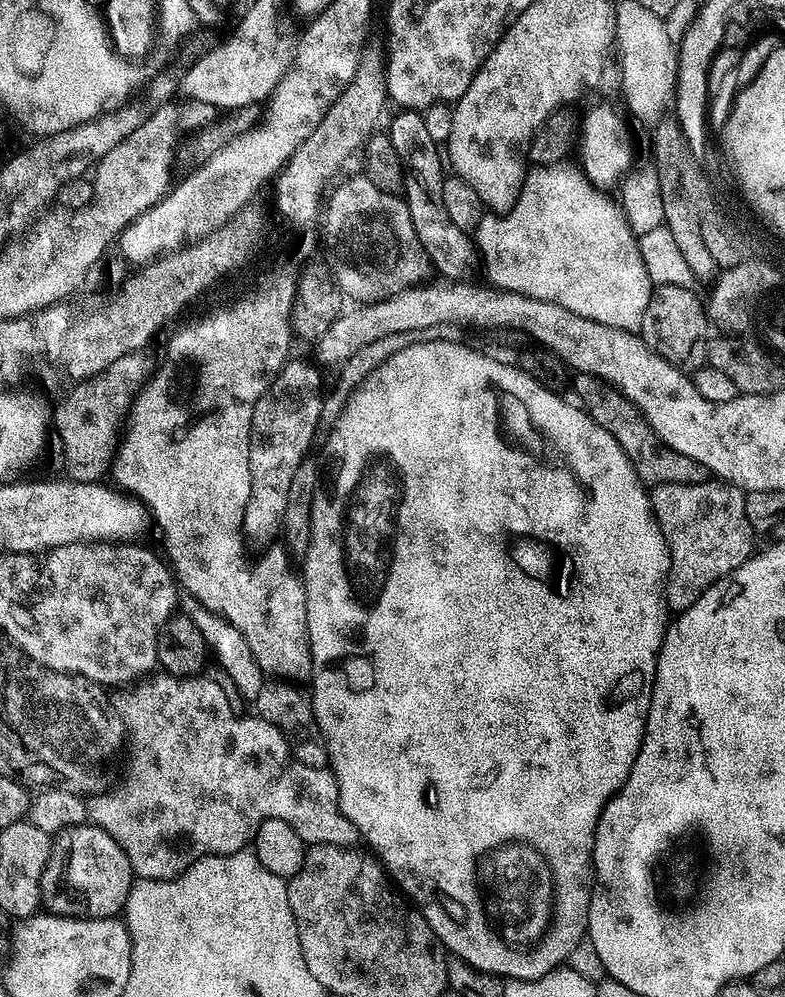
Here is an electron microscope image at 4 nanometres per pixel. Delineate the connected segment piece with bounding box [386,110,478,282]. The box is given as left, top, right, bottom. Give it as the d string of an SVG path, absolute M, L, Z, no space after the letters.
M400 110L392 120L392 125L386 128L386 135L390 138L390 142L394 146L394 150L400 159L400 165L404 167L404 187L402 189L403 199L408 201L408 209L410 210L410 222L414 222L414 234L418 234L418 242L422 242L422 250L428 255L429 265L433 269L436 268L445 276L443 278L448 282L468 282L473 279L472 267L477 267L478 252L474 247L474 240L471 235L462 230L458 230L458 226L454 226L454 222L450 222L450 214L446 214L446 206L442 206L442 182L446 175L446 164L442 159L442 152L438 149L438 142L434 138L430 138L430 134L426 131L426 122L423 115L419 111Z

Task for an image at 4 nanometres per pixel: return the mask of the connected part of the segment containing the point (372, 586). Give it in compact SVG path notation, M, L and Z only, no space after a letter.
M424 340L421 344L411 342L404 350L377 366L353 390L351 396L343 401L344 409L341 410L336 425L331 425L326 436L328 456L332 459L332 477L328 480L328 489L325 492L323 489L322 495L312 504L310 546L302 558L302 579L312 651L312 719L315 727L320 727L319 735L326 741L330 771L336 776L340 791L342 814L354 824L359 839L369 844L367 847L378 857L387 875L395 881L399 891L419 908L440 943L455 959L465 960L470 966L489 972L491 976L508 980L536 980L542 974L561 967L567 961L564 959L579 946L580 940L582 944L588 930L588 907L592 901L594 887L592 851L596 827L608 801L628 781L628 775L644 741L644 727L648 721L652 687L656 681L656 659L664 641L665 627L670 620L670 612L664 598L664 584L668 580L670 558L666 538L656 524L604 524L604 508L580 508L580 492L572 492L572 486L584 486L584 482L580 478L574 478L564 462L556 466L548 464L540 448L542 428L536 426L536 422L520 422L520 400L532 400L541 390L538 390L540 384L533 376L528 375L515 363L512 364L503 364L484 352L475 352L474 349L467 348L464 344L455 344L452 340Z

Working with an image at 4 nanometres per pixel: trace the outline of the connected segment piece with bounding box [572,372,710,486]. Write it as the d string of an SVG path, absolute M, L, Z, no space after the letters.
M576 372L574 378L576 381L572 388L576 391L575 399L590 414L590 418L594 418L594 422L598 422L598 426L602 426L602 430L606 430L606 434L610 434L618 446L622 446L626 458L645 486L666 482L697 484L710 479L709 470L702 466L702 462L694 462L694 458L686 458L686 454L678 454L678 450L663 444L636 404L628 400L615 385L589 372Z

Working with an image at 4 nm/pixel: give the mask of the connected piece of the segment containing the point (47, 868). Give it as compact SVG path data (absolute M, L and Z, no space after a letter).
M91 822L71 824L68 828L61 828L51 837L52 846L48 851L48 858L44 861L44 869L40 878L40 898L43 907L54 916L76 916L79 920L107 920L119 917L124 911L124 903L134 883L134 873L130 866L130 858L101 828Z

